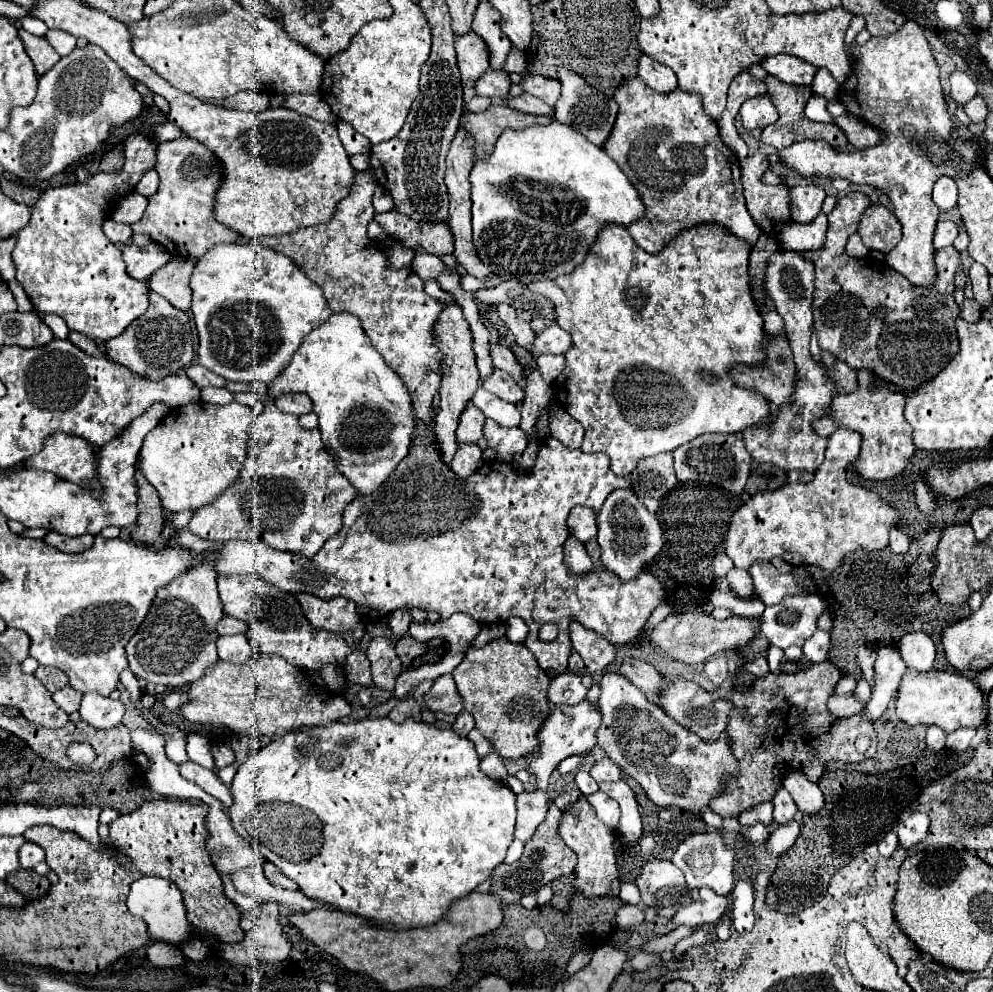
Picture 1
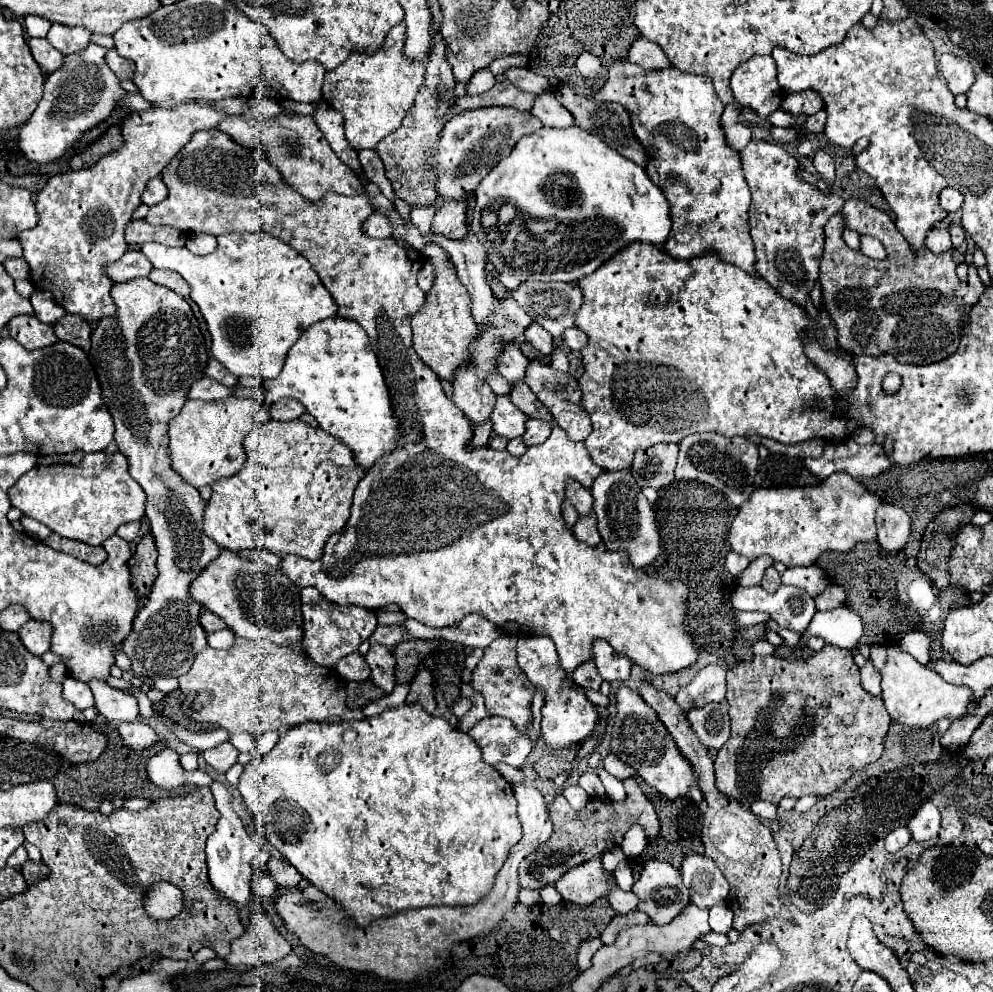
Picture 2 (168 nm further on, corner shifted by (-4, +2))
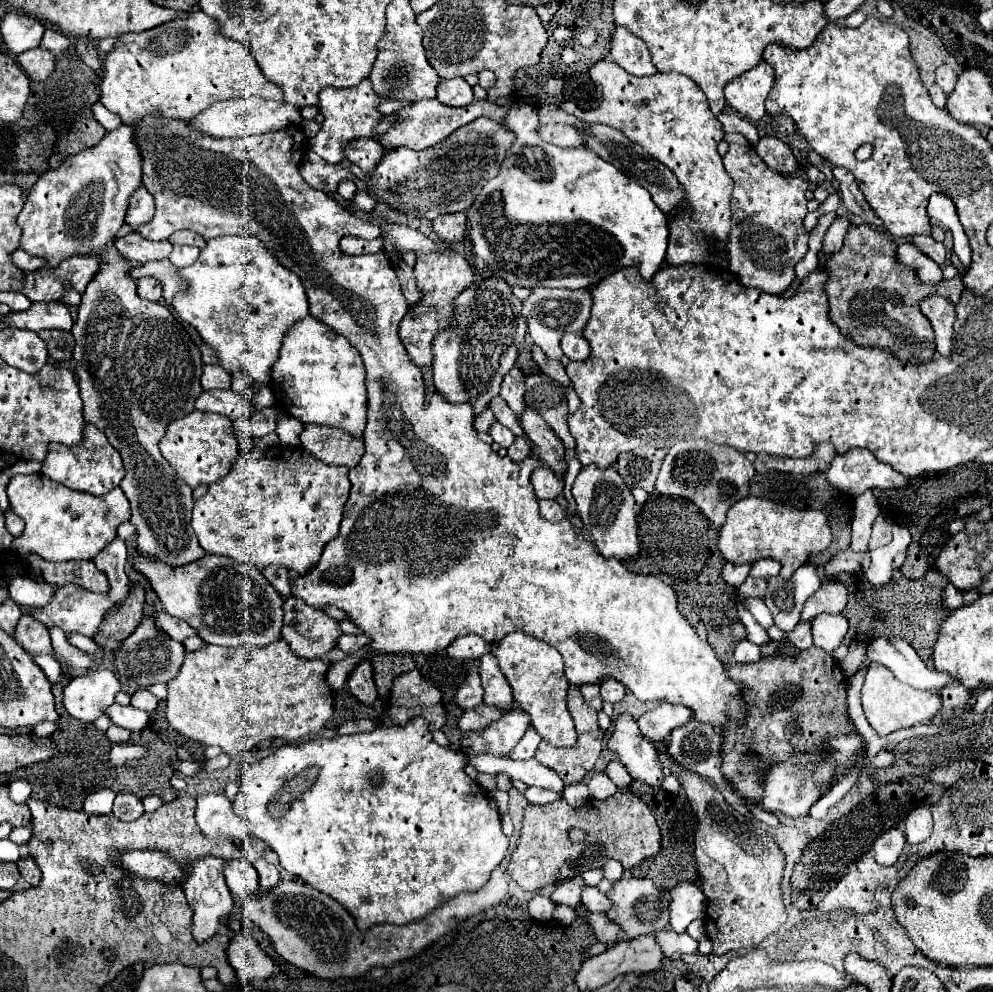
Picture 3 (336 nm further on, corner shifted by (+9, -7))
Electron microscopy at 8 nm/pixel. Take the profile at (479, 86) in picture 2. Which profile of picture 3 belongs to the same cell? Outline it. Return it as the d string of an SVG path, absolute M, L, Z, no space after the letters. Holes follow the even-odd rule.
M463 78L441 80L441 84L437 86L437 100L445 106L461 108L473 102L473 90Z

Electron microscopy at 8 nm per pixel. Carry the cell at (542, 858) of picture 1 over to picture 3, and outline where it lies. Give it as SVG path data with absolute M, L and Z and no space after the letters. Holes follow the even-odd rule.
M617 792L617 794L613 794L607 800L599 800L599 802L589 800L581 808L573 808L573 806L569 806L561 798L557 802L545 804L545 806L527 806L525 808L523 828L521 828L521 840L519 840L517 848L513 850L513 856L511 856L509 876L523 890L535 892L535 890L539 890L539 888L543 888L547 884L553 884L553 882L559 882L559 880L565 880L565 878L579 876L579 874L583 874L587 870L593 870L593 868L603 868L603 864L607 860L611 860L611 858L619 860L625 870L631 870L641 860L645 860L649 856L655 856L659 852L659 848L661 848L661 834L659 834L655 816L649 810L649 806L641 798L637 798L635 794L631 794L631 792L621 794L621 792ZM571 828L581 828L587 834L585 836L585 842L573 842L569 838L569 830Z

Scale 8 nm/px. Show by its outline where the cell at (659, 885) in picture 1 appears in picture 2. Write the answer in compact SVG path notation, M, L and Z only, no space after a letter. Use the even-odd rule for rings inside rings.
M658 859L646 861L632 891L640 899L638 909L648 913L656 925L672 921L690 903L690 891L684 887L680 871Z

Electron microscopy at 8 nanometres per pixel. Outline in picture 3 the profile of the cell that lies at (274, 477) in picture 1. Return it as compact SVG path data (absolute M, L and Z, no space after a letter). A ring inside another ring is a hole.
M253 448L247 454L239 454L229 474L213 482L207 494L195 502L191 526L199 538L201 548L207 554L219 554L229 556L237 562L249 562L259 570L269 564L279 564L291 572L305 574L317 564L325 544L339 534L343 508L351 488L351 482L347 478L349 468L323 464L321 460L311 458L311 454L303 448L295 448L293 456L283 456L281 452L281 448Z

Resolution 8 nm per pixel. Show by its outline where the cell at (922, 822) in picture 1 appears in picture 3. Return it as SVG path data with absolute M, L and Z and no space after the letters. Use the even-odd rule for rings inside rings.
M919 806L909 812L905 820L905 836L909 844L921 844L929 838L933 830L933 818L929 806Z

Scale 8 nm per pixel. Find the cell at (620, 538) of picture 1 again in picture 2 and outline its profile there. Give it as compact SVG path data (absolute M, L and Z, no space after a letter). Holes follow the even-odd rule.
M630 469L622 471L604 471L590 489L594 497L594 513L598 519L598 531L608 551L626 551L630 563L636 569L650 565L660 553L660 533L656 527L654 509L648 499L642 495L636 479Z

